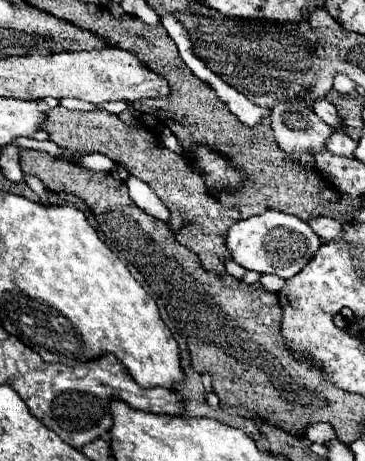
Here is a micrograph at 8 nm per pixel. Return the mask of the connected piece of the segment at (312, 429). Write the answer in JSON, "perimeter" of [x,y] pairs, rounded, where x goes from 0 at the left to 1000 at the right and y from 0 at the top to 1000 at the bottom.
{"perimeter":[[[849,920],[833,928],[827,941],[844,959],[871,959],[871,963],[888,963],[888,959],[921,950],[910,924],[893,924],[893,920]]]}

